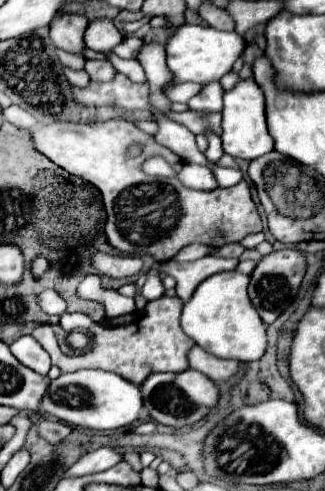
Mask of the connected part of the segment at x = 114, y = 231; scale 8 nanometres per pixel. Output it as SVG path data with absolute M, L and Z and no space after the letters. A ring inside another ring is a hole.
M123 118L107 120L107 122L93 122L93 124L91 122L89 124L83 124L83 122L53 122L53 124L47 124L47 126L41 126L41 128L33 130L33 144L35 144L35 150L39 154L45 154L51 162L61 166L69 174L85 178L97 190L101 190L105 212L107 212L105 234L107 234L109 244L115 246L119 252L125 252L125 254L147 252L157 262L167 262L187 244L199 242L199 244L207 244L207 246L223 246L223 244L229 244L229 242L239 242L247 234L261 232L261 228L263 228L257 206L251 200L249 184L245 180L241 180L239 184L235 184L231 188L215 188L215 190L207 190L207 192L201 192L201 190L197 192L197 190L191 190L191 188L183 186L177 178L161 178L161 176L145 174L141 166L151 156L163 156L173 166L175 172L181 170L181 158L177 154L173 154L169 148L159 146L149 134L141 132L139 128L135 128L131 122L127 122ZM133 142L145 144L143 156L139 156L135 160L125 156L127 146L131 146Z

